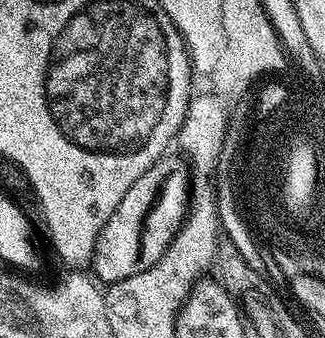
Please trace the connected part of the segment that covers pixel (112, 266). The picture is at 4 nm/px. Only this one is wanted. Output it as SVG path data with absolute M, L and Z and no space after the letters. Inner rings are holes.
M171 157L159 158L140 176L101 228L90 261L100 283L120 282L157 264L183 225L189 201L189 167L182 157Z

